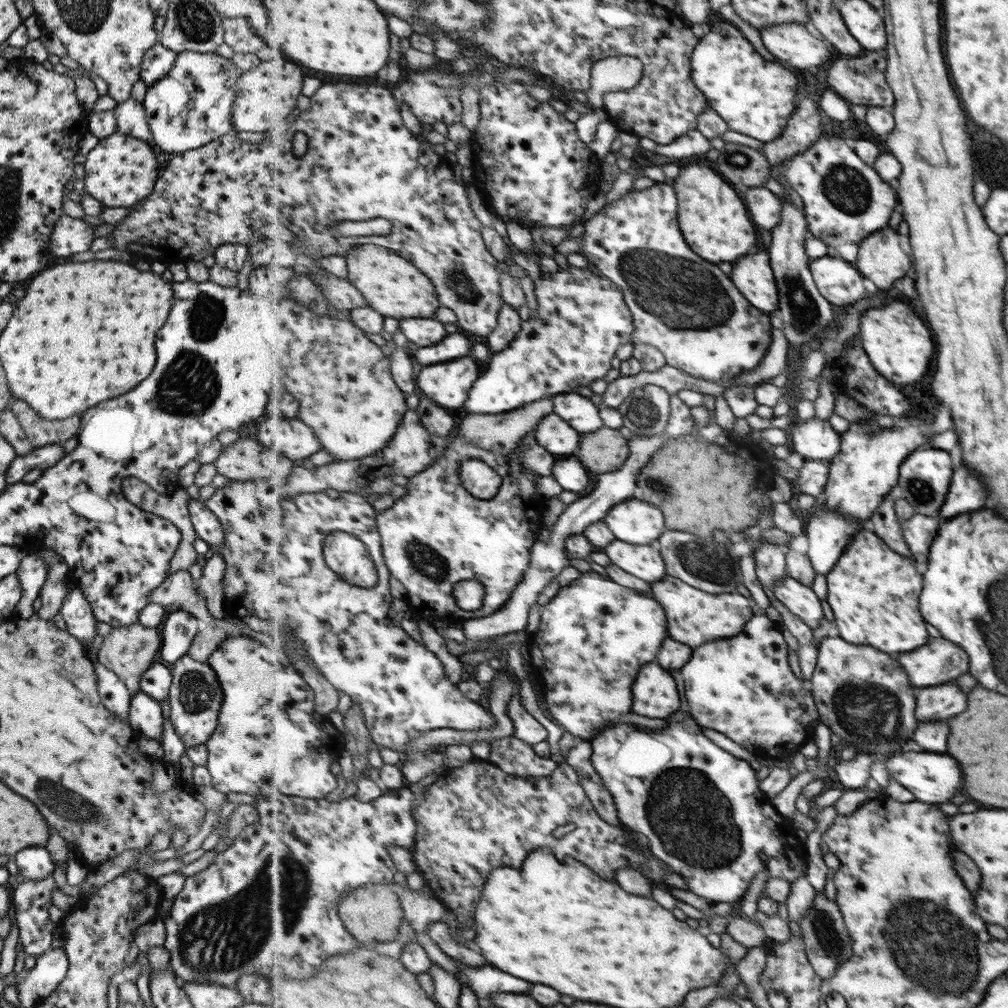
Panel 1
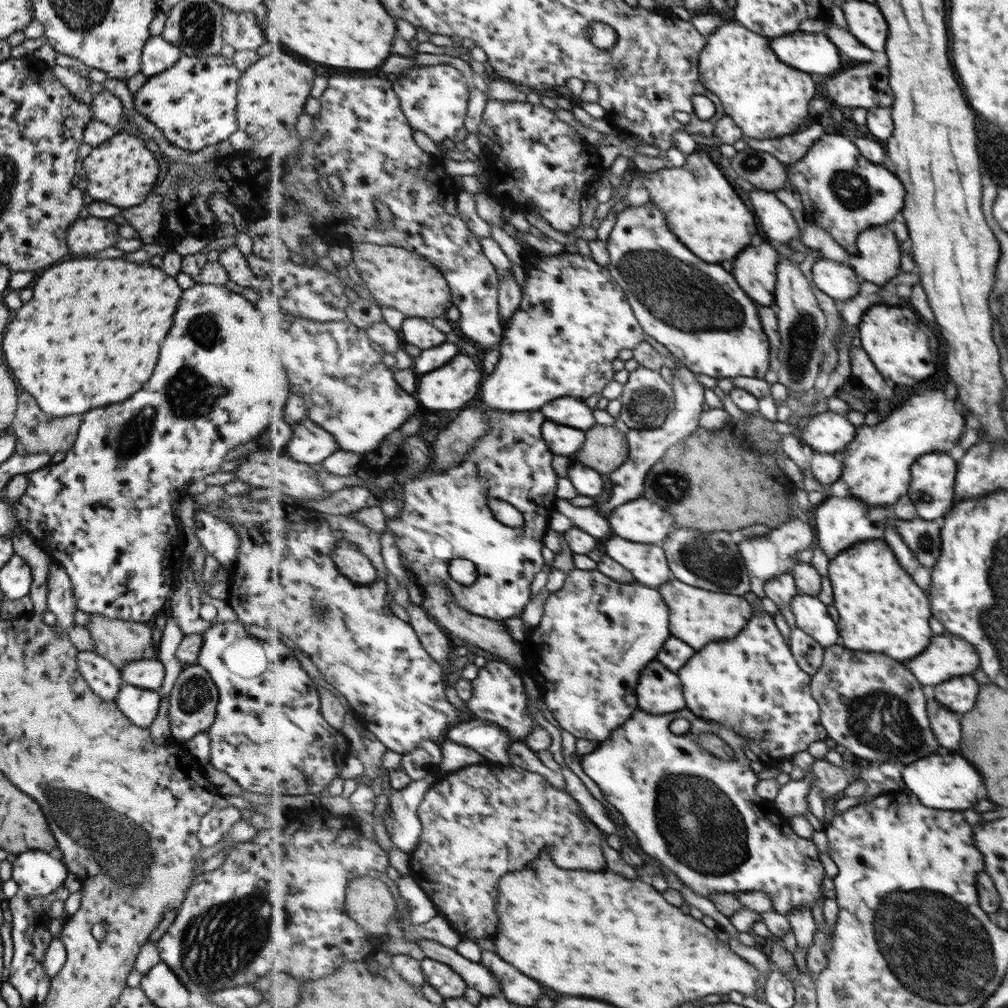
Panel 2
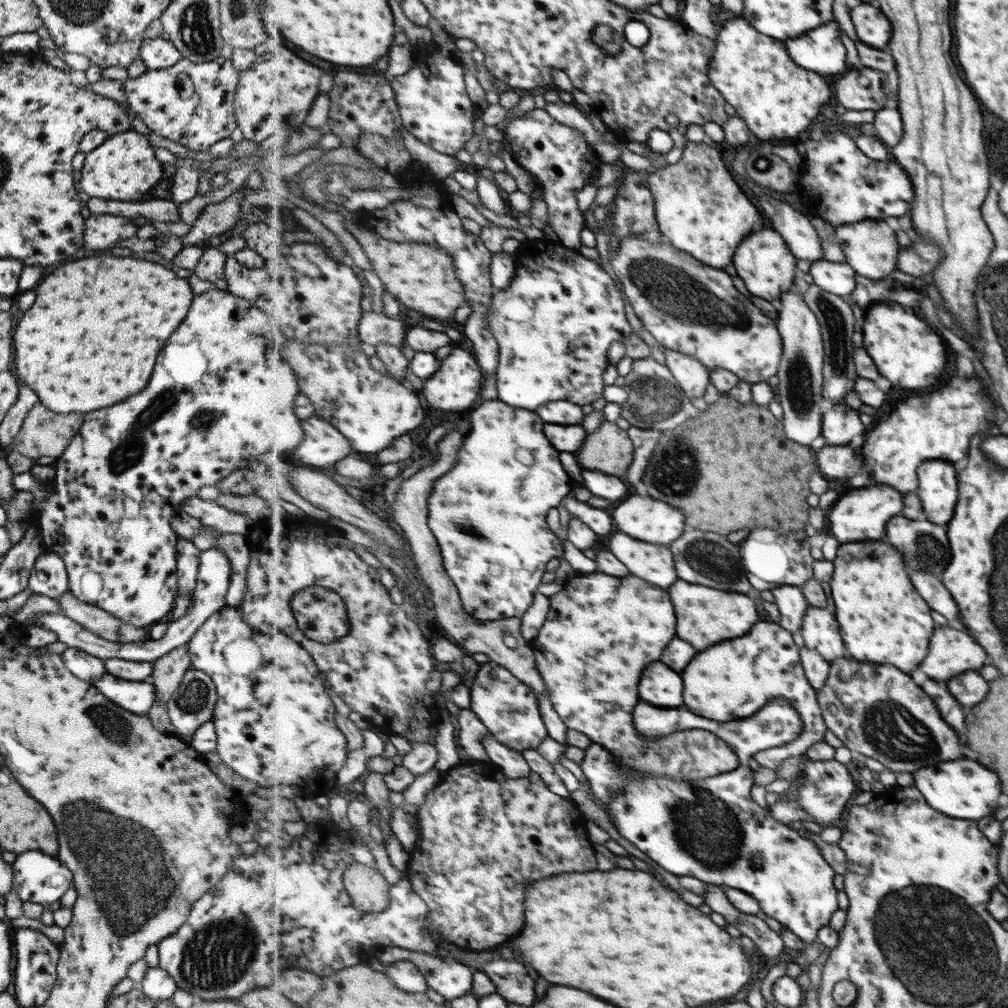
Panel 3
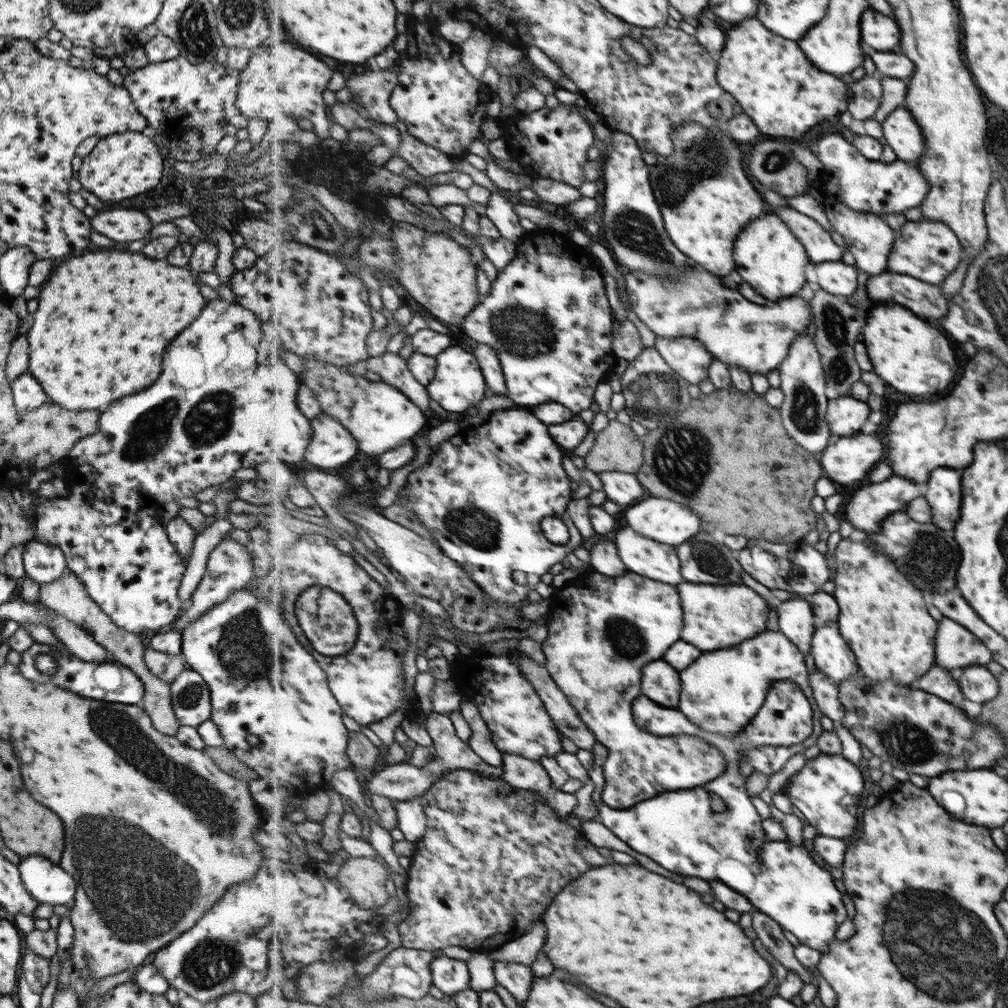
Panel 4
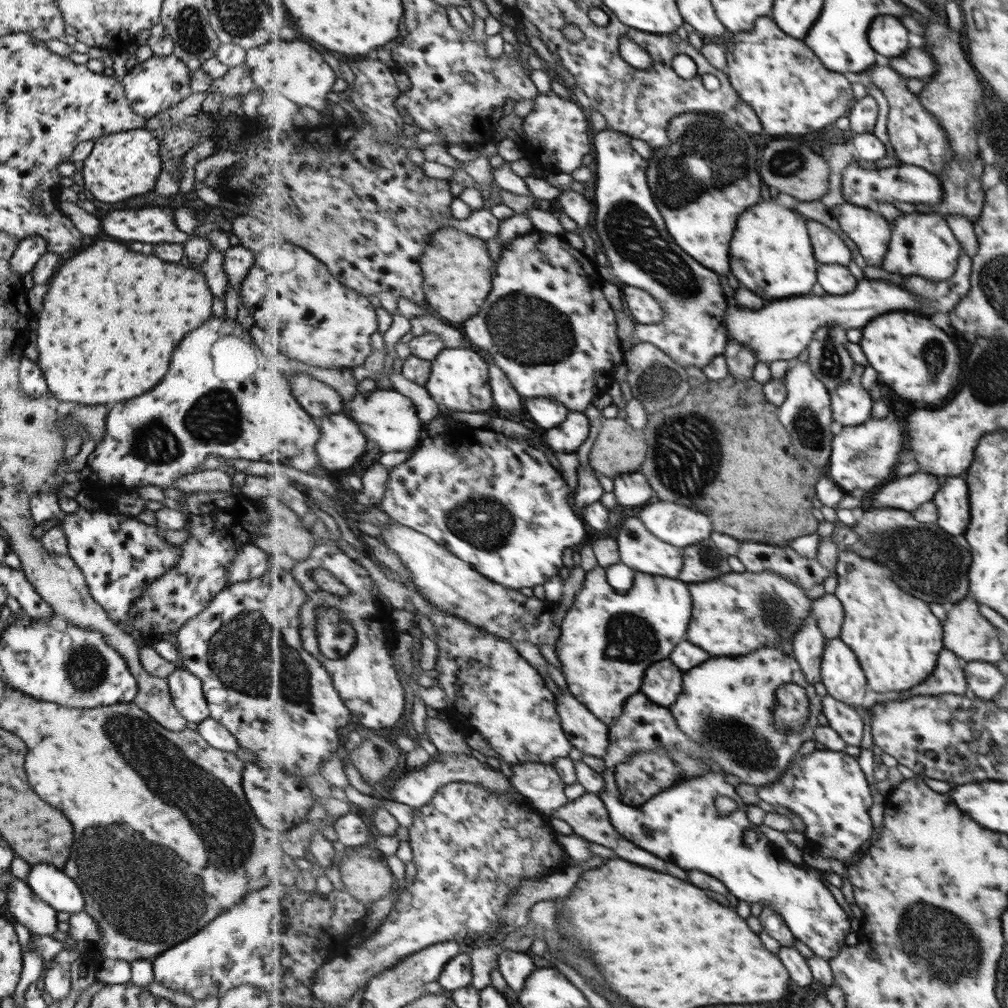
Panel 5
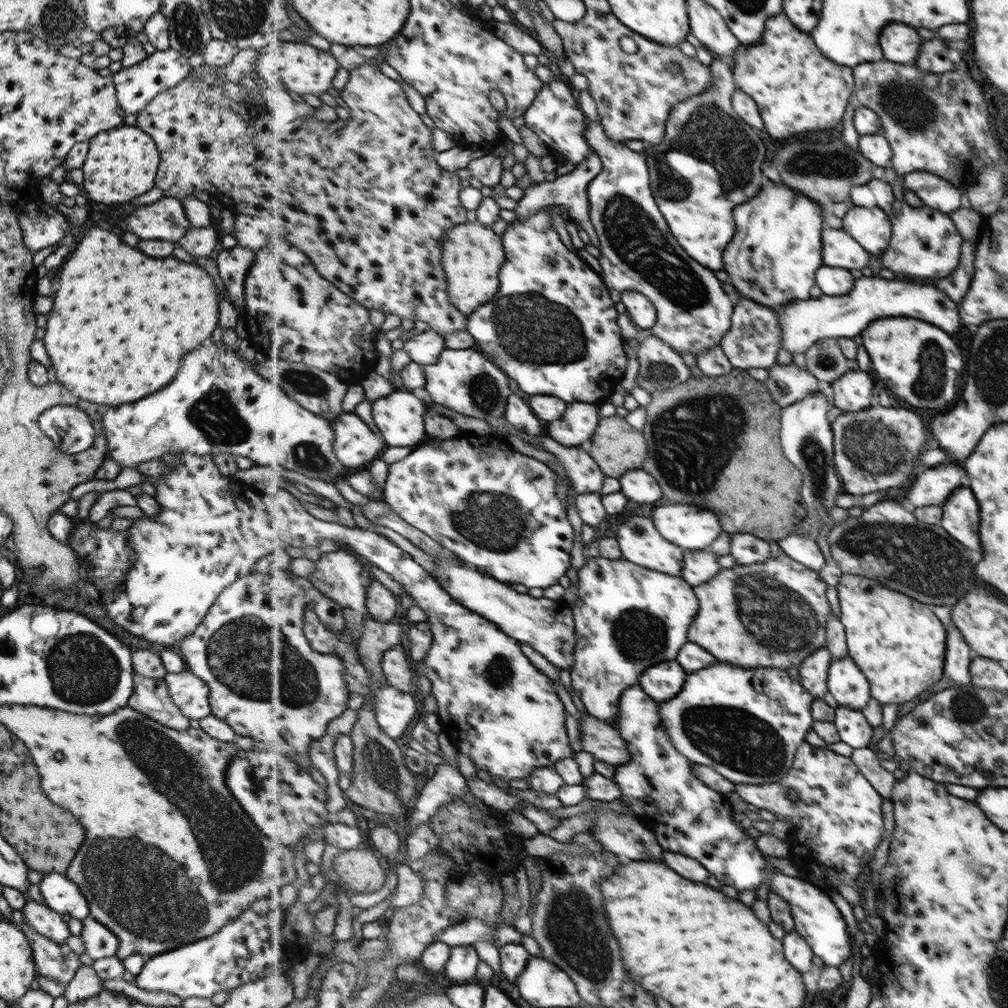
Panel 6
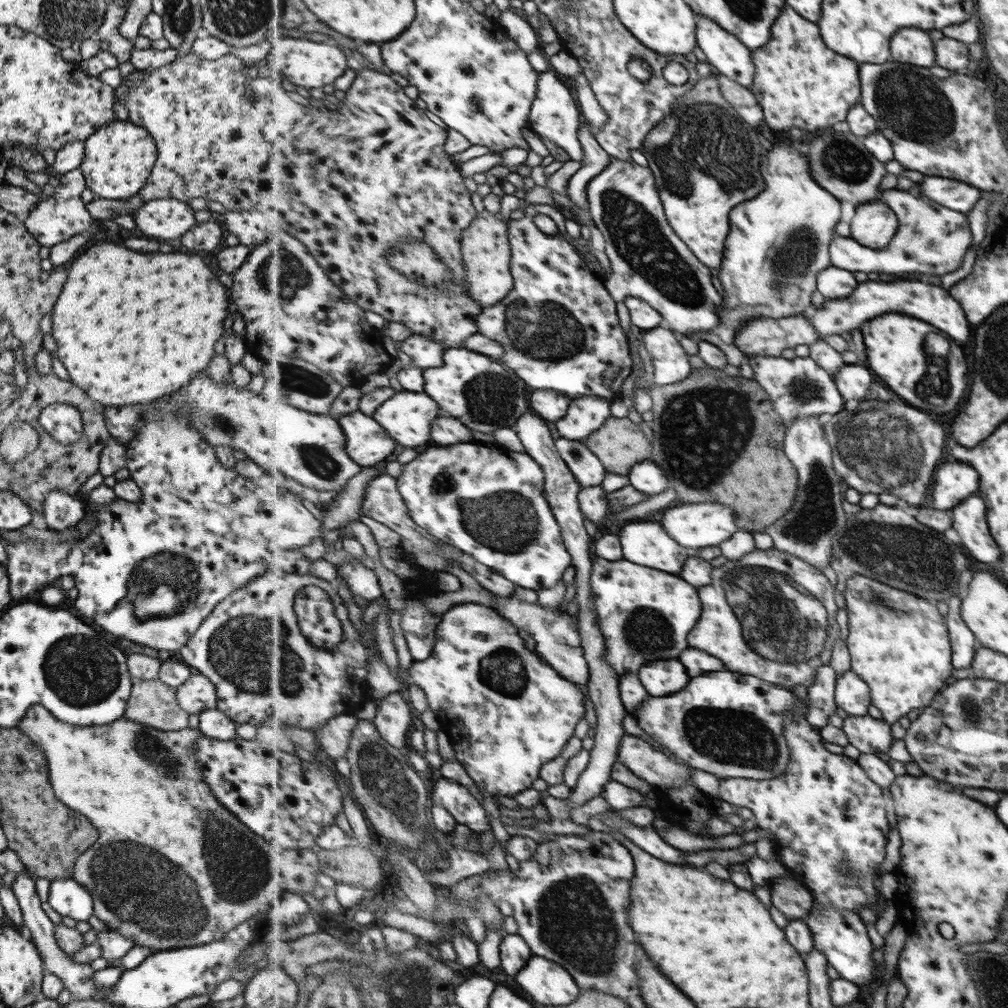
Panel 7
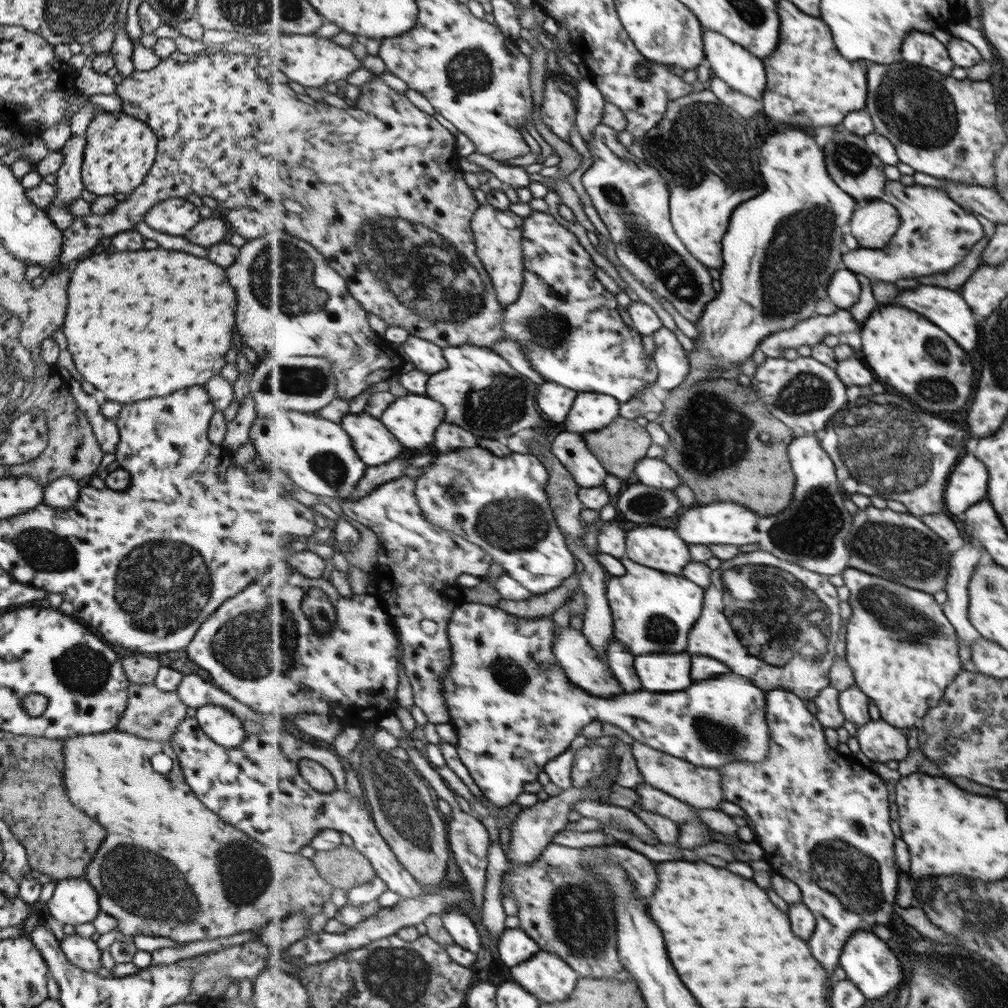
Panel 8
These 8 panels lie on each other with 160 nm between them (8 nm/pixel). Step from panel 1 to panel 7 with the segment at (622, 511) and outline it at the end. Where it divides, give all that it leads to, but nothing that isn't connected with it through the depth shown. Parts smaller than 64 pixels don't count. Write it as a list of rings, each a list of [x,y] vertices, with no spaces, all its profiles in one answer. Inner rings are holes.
[[[687,504],[687,506],[677,506],[667,510],[663,526],[679,544],[687,548],[707,548],[707,546],[719,546],[721,542],[729,540],[737,530],[737,518],[731,506],[725,504]]]

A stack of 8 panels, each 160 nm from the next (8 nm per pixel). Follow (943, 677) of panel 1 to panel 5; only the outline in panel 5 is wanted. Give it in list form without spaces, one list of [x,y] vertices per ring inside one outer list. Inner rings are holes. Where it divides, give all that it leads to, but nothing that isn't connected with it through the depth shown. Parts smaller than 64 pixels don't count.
[[[961,599],[949,605],[943,621],[944,647],[958,656],[962,663],[971,661],[997,662],[1001,660],[1000,638],[996,628],[977,609],[975,600]]]

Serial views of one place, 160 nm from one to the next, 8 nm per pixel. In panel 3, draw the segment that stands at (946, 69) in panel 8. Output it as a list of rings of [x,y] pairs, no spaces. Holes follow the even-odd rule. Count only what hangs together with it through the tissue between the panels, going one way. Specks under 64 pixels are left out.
[[[860,3],[849,13],[860,41],[881,50],[889,46],[894,25],[877,4]]]

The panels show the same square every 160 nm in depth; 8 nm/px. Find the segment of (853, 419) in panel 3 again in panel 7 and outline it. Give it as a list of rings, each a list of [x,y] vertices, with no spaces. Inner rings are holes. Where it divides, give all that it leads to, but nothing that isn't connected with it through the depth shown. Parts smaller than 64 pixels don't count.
[[[842,366],[834,376],[838,390],[842,393],[848,405],[855,404],[855,400],[865,400],[873,382],[873,372],[863,366]]]

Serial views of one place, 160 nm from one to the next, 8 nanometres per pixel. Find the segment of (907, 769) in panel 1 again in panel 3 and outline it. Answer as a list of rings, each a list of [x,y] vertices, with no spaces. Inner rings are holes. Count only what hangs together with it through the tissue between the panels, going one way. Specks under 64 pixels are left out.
[[[951,760],[923,768],[912,774],[915,786],[926,796],[931,808],[943,812],[945,816],[979,820],[989,816],[997,808],[997,796],[1001,792],[999,780],[993,772],[985,770],[981,764],[971,760]]]

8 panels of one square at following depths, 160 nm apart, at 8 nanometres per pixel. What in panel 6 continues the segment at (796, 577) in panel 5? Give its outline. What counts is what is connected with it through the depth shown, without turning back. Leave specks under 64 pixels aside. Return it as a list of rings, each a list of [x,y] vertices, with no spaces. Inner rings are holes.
[[[731,534],[731,555],[739,564],[765,562],[771,556],[777,558],[784,550],[777,542],[759,540],[753,534]]]

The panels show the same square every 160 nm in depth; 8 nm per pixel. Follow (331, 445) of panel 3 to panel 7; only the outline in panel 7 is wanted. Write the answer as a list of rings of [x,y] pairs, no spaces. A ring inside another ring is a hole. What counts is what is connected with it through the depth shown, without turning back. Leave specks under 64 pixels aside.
[[[353,412],[339,418],[339,422],[343,424],[343,432],[347,432],[347,452],[351,452],[359,464],[372,467],[395,454],[397,442],[371,416]]]

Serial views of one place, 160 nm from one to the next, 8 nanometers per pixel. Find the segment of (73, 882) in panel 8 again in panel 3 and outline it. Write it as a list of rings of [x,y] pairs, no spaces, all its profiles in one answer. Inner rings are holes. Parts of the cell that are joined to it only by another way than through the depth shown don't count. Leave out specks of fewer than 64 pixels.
[[[25,851],[16,855],[10,864],[13,872],[11,889],[22,902],[48,905],[63,896],[63,892],[72,887],[71,872],[51,855],[39,851]]]

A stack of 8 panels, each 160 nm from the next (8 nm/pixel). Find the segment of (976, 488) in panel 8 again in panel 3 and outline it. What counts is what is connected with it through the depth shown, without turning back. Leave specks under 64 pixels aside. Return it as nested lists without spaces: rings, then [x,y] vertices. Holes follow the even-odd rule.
[[[873,484],[851,489],[843,494],[835,506],[825,515],[827,528],[830,528],[829,538],[839,545],[855,542],[871,542],[886,540],[887,532],[883,532],[887,523],[897,514],[901,515],[905,508],[903,494],[888,484]]]

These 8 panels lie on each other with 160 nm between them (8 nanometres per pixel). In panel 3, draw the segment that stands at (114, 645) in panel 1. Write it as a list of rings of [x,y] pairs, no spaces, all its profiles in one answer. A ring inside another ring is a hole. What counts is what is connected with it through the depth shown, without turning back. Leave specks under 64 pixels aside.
[[[69,590],[57,599],[60,612],[99,638],[116,643],[143,641],[143,629],[124,623],[98,606],[77,600]]]

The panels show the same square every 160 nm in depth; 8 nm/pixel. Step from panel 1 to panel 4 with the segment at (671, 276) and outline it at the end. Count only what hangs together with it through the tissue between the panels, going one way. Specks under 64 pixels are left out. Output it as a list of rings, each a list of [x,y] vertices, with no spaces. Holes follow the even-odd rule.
[[[691,260],[691,272],[679,278],[655,278],[643,272],[631,271],[626,279],[626,293],[638,318],[661,338],[691,337],[706,344],[715,359],[755,373],[769,374],[782,366],[790,348],[814,318],[814,308],[803,298],[787,298],[773,306],[749,302],[737,290],[721,284],[719,276],[707,272]]]

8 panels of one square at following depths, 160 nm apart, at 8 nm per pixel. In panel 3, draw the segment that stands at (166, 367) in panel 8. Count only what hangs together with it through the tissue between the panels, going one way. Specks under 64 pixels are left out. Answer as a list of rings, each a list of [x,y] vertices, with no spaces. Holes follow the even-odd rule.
[[[93,256],[59,265],[35,288],[35,302],[23,314],[11,335],[13,366],[18,380],[33,390],[42,406],[59,414],[89,412],[121,402],[145,388],[157,352],[167,336],[185,319],[193,292],[183,278],[161,264]]]

